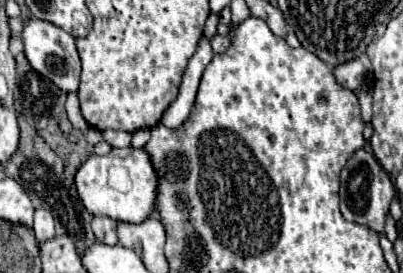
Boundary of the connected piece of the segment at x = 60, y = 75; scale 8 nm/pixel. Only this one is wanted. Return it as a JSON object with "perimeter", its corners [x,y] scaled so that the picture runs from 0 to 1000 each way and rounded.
{"perimeter":[[[69,70],[55,106],[55,158],[60,158],[60,194],[69,231],[79,238],[84,260],[99,260],[114,289],[124,289],[139,319],[154,333],[194,333],[199,304],[199,209],[189,187],[184,136],[169,128],[159,106],[104,77],[104,70]]]}

